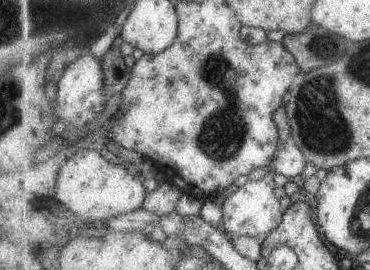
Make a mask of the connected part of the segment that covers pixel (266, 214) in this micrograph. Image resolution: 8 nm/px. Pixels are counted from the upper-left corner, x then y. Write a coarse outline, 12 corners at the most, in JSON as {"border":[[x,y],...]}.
{"border":[[274,173],[226,197],[221,229],[259,238],[283,221]]}

